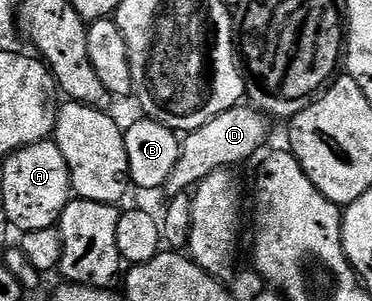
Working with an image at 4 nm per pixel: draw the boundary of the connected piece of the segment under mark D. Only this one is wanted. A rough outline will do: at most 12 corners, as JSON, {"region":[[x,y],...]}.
{"region":[[240,105],[186,134],[172,199],[253,156],[270,122]]}

